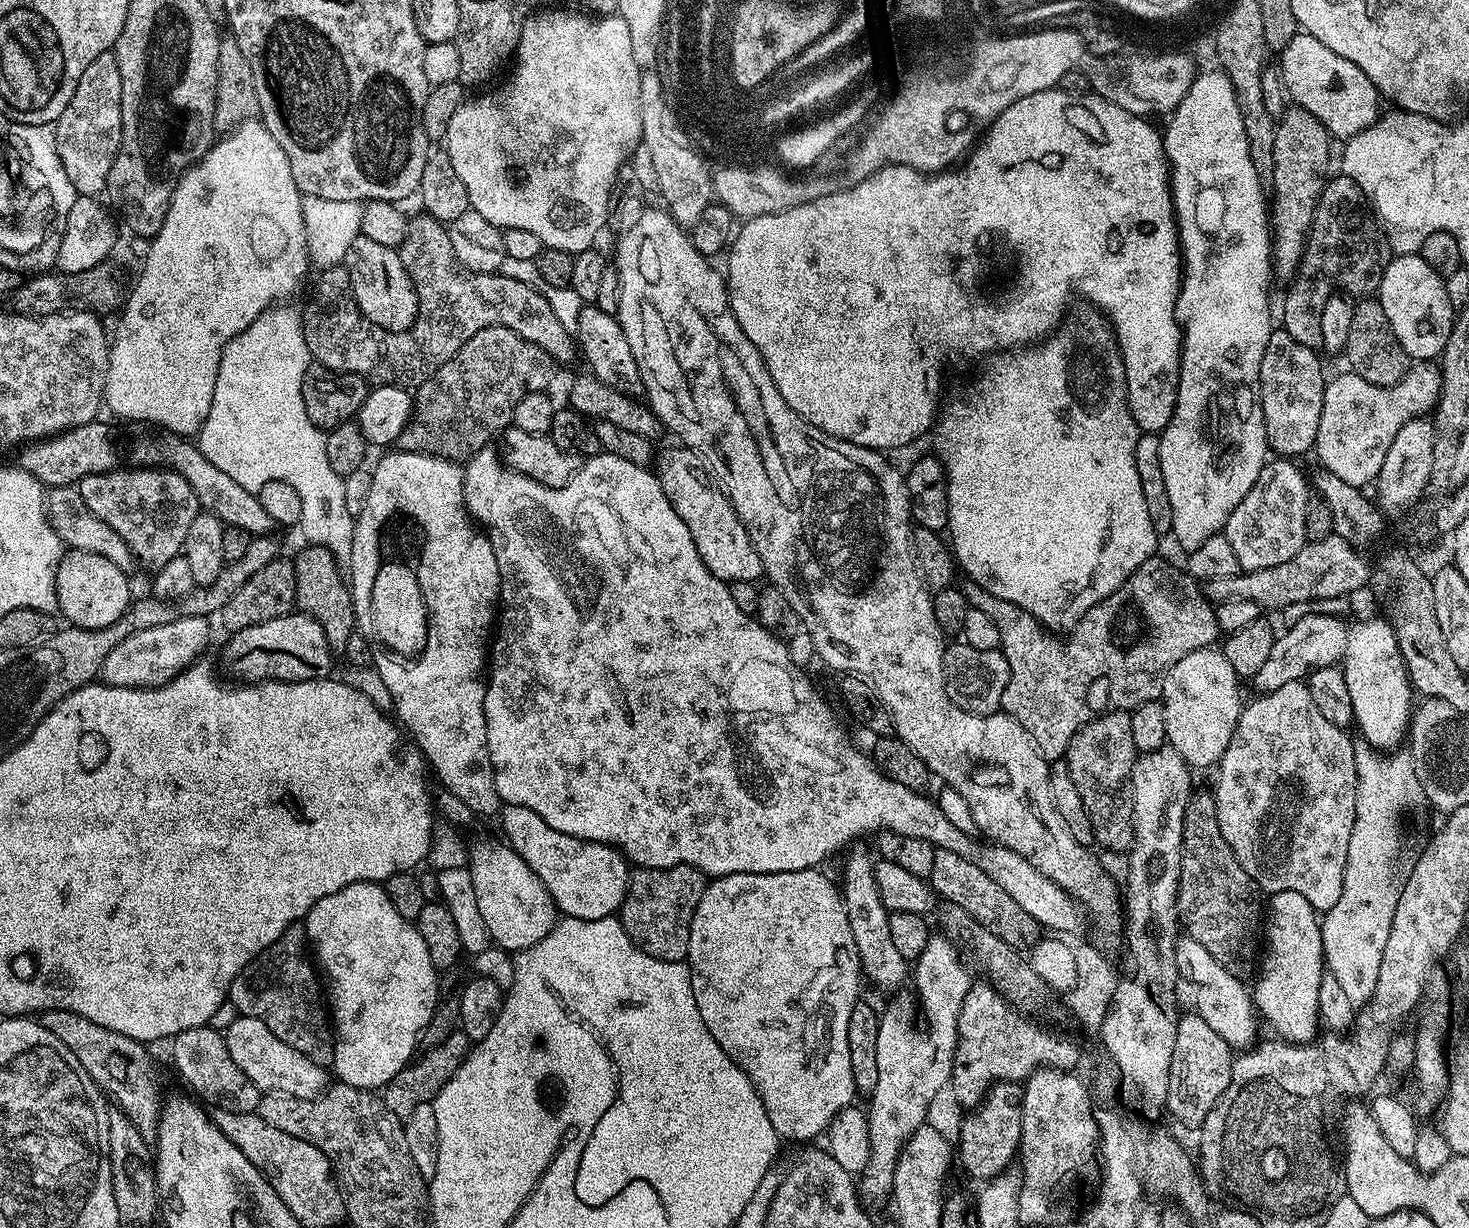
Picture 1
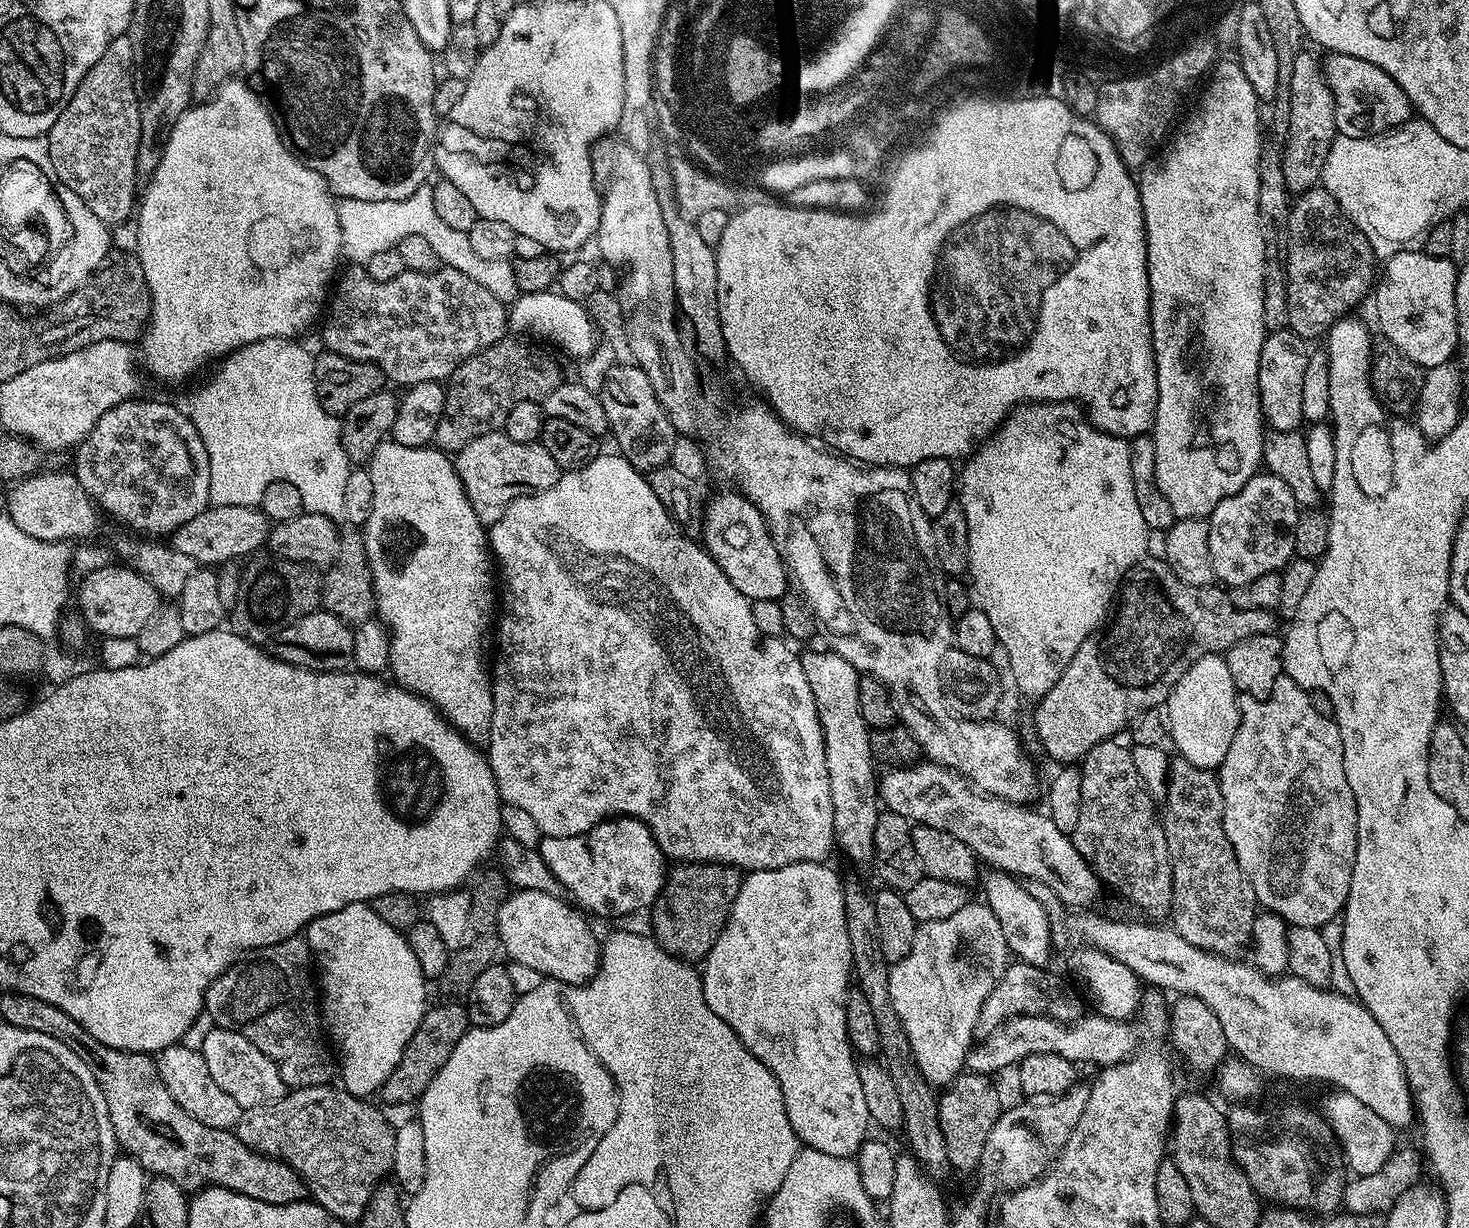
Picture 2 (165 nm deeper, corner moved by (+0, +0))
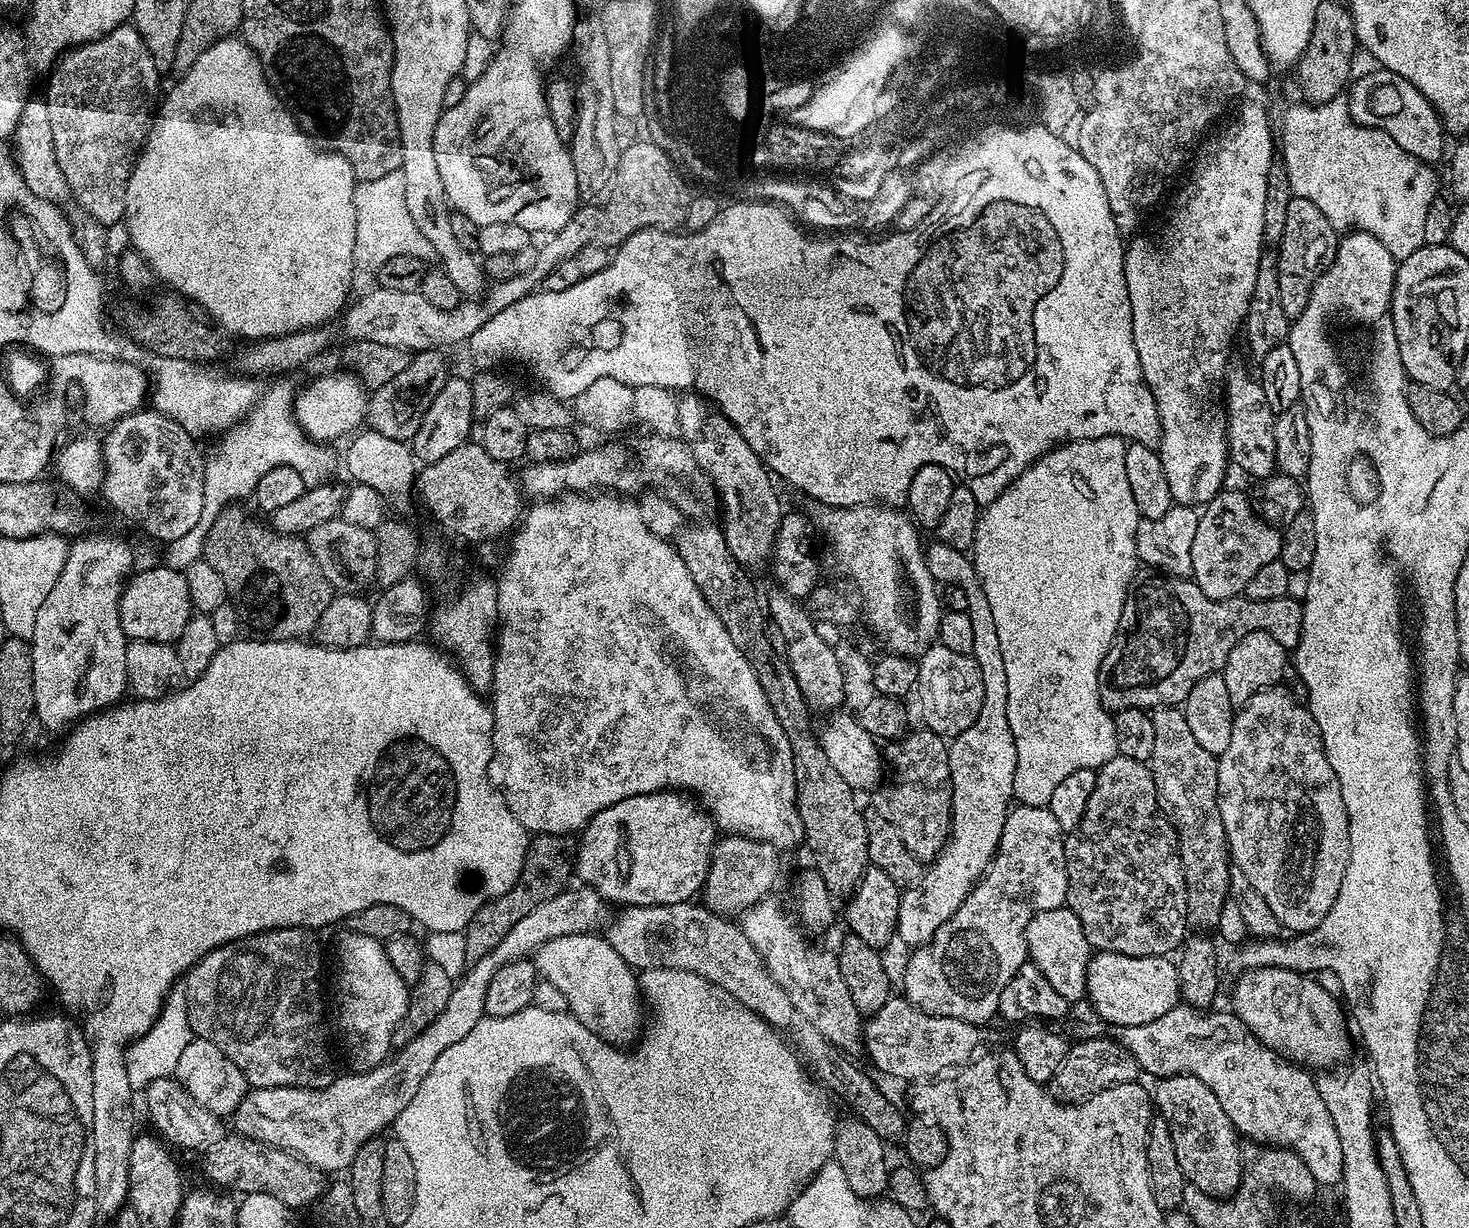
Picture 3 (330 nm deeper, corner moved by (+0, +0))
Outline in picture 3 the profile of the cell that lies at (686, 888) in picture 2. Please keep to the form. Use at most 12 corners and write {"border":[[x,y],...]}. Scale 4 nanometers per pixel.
{"border":[[721,835],[703,903],[739,917],[771,893],[781,849]]}

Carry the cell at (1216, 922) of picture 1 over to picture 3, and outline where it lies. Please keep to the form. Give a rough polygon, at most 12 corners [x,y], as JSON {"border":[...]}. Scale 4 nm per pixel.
{"border":[[1179,707],[1151,713],[1156,795],[1178,838],[1188,918],[1230,898],[1217,757]]}

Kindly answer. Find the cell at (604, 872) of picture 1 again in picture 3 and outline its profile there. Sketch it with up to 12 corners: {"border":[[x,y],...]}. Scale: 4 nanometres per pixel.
{"border":[[680,790],[594,814],[574,872],[618,906],[691,901],[715,820]]}

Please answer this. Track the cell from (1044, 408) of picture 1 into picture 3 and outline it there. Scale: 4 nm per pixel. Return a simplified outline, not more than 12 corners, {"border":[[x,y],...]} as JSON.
{"border":[[1118,436],[1039,456],[970,549],[1013,794],[1117,756],[1142,519]]}

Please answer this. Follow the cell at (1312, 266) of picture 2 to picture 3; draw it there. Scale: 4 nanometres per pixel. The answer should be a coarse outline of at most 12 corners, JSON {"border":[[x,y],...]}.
{"border":[[1293,196],[1276,252],[1290,318],[1306,310],[1332,263],[1338,230]]}

